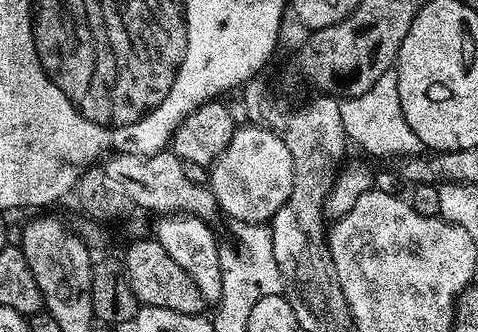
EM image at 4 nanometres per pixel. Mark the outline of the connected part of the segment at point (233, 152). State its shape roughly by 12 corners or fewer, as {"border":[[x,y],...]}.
{"border":[[252,124],[208,171],[220,213],[265,224],[293,187],[287,144]]}

